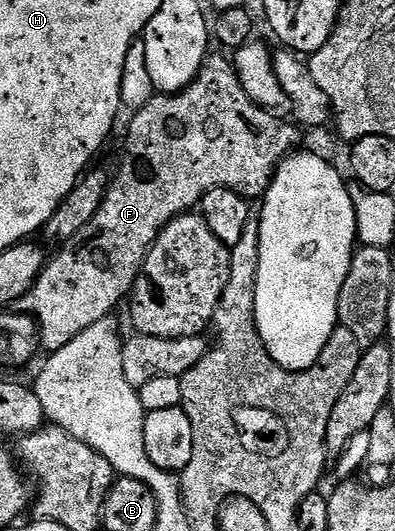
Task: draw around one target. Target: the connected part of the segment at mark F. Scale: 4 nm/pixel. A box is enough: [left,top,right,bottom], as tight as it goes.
[16,53,299,352]

